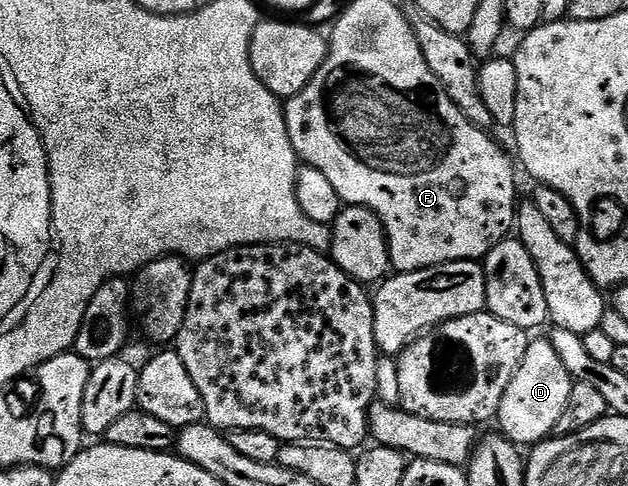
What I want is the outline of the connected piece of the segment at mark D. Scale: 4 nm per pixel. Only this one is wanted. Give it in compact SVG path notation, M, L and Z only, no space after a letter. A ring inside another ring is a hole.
M528 339L525 358L517 366L505 394L501 398L497 417L498 431L517 446L534 446L548 439L557 426L557 418L569 406L569 390L572 386L569 370L565 370L557 350L553 350L550 339Z

